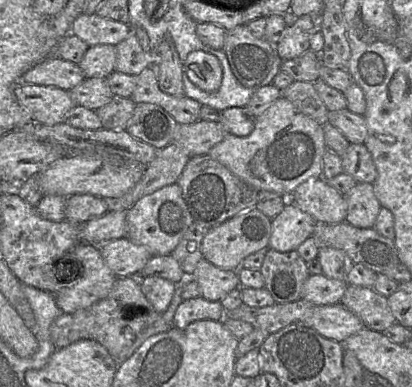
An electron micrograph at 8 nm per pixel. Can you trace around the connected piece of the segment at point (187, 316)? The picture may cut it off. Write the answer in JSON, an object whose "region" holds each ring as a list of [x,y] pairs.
{"region":[[[200,296],[180,303],[174,315],[173,326],[185,329],[194,321],[222,321],[224,317],[225,310],[221,302],[209,301]]]}

